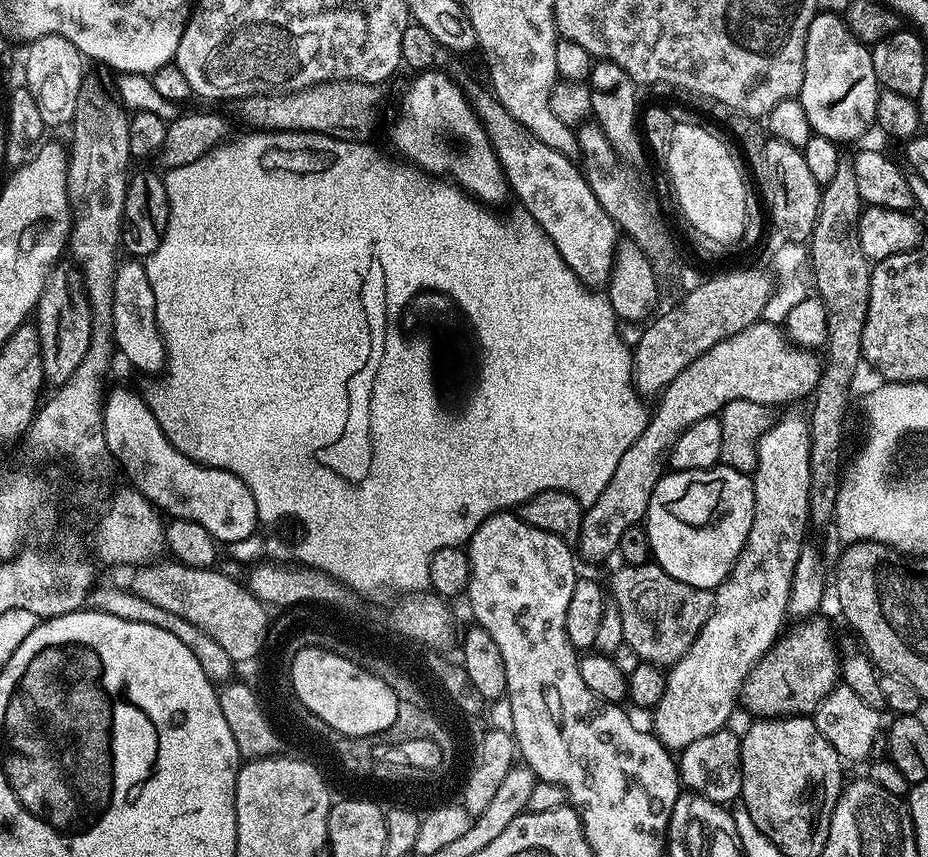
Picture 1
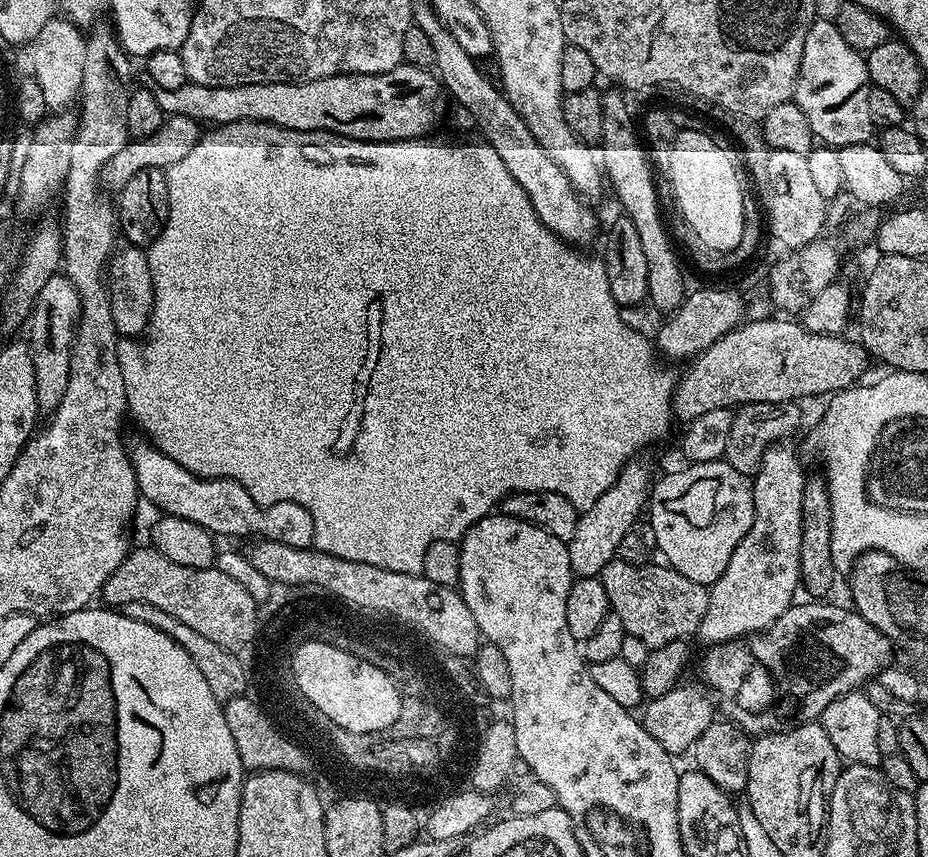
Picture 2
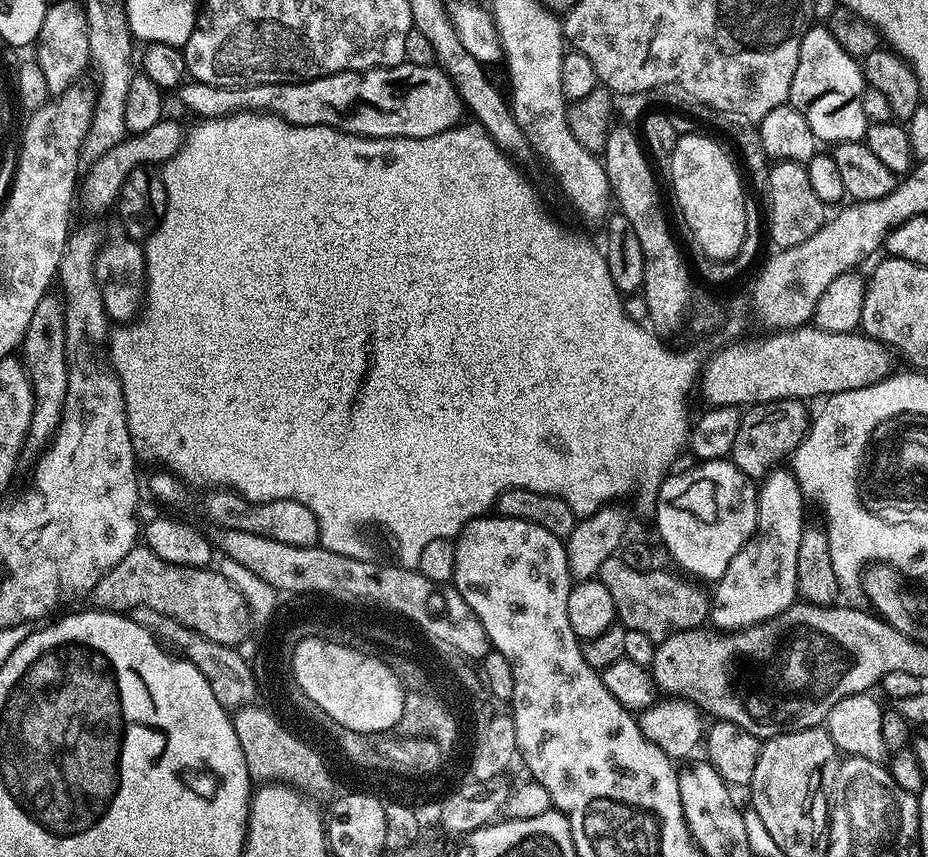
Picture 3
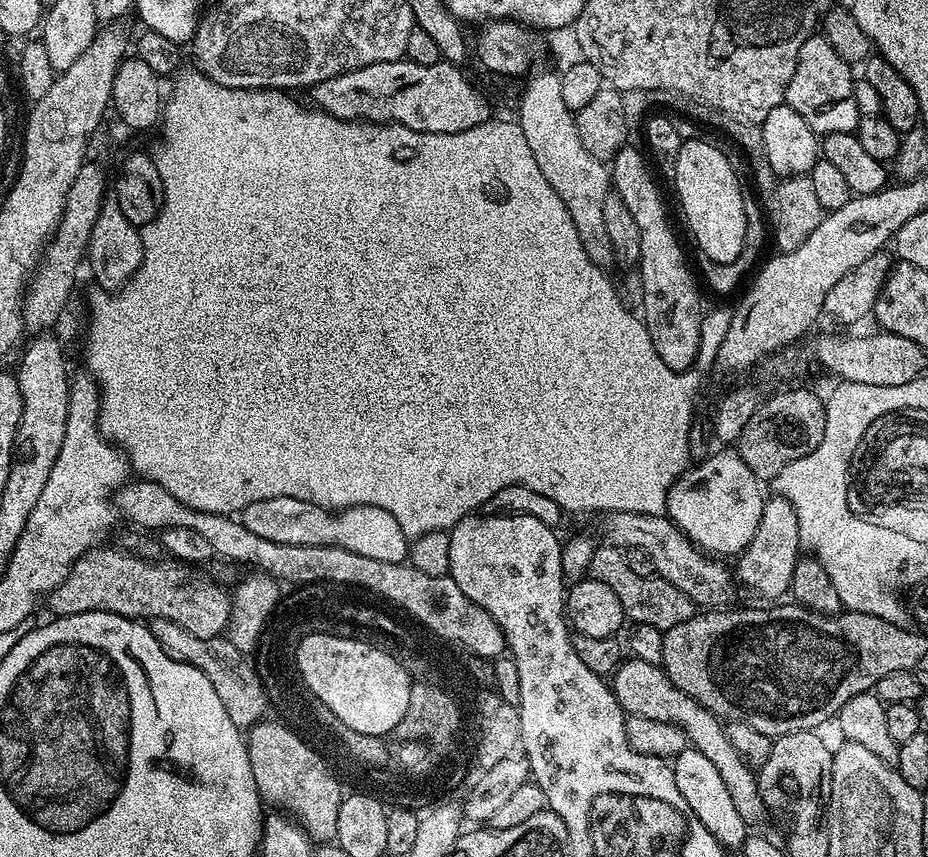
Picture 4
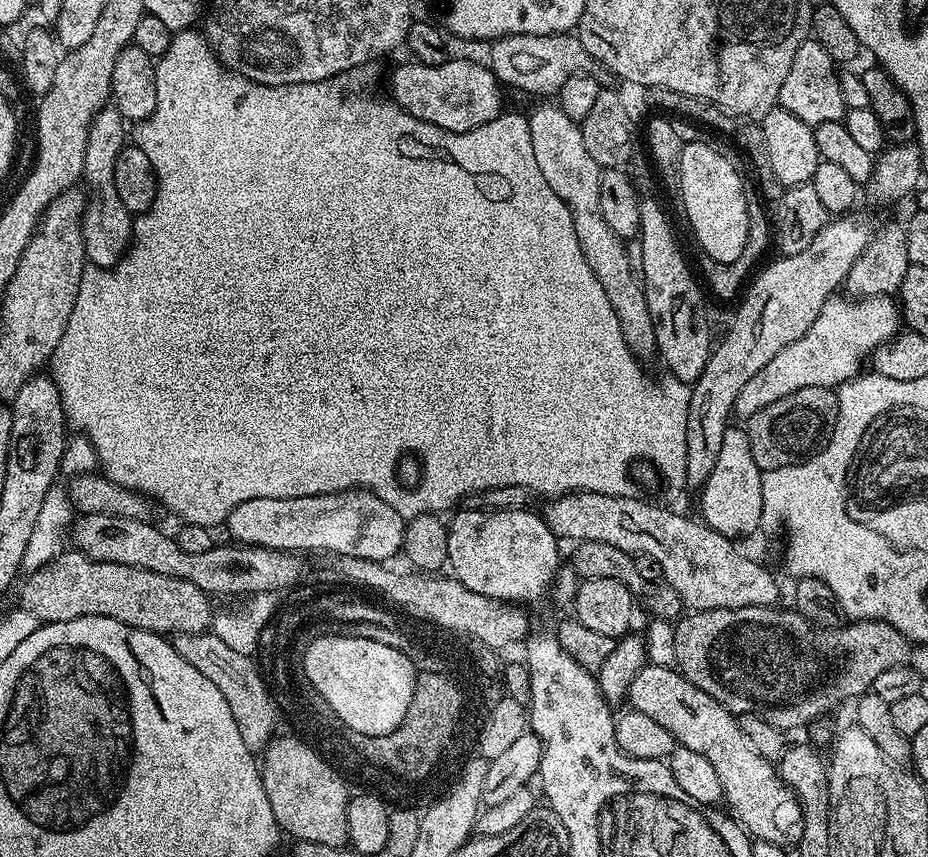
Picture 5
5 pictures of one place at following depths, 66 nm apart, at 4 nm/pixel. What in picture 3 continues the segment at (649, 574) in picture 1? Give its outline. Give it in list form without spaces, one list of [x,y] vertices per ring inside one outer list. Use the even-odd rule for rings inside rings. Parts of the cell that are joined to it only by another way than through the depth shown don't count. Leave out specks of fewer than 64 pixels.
[[[619,555],[602,562],[598,579],[602,586],[606,586],[606,590],[610,590],[610,598],[614,598],[617,621],[628,630],[642,630],[642,634],[654,642],[662,641],[675,632],[701,627],[710,616],[709,593],[695,588],[691,579],[679,580],[668,572],[656,571],[630,570],[630,566],[626,566]]]

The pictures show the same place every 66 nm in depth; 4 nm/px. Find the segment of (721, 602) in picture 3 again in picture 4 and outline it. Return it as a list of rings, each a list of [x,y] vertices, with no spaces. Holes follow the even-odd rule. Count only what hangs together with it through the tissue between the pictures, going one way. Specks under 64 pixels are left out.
[[[772,494],[764,501],[762,518],[758,522],[758,530],[748,547],[740,553],[734,564],[734,576],[740,580],[756,596],[761,596],[761,601],[776,602],[780,596],[792,587],[792,575],[796,561],[802,555],[798,518],[794,514],[794,506],[785,496]],[[780,596],[780,597],[779,597]]]

